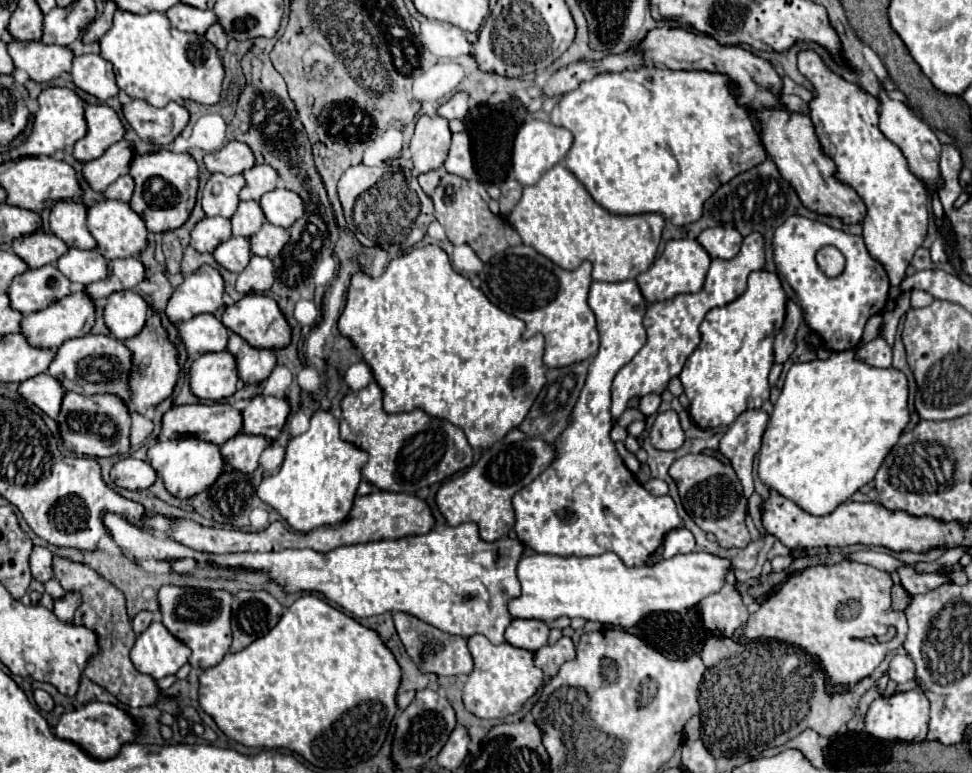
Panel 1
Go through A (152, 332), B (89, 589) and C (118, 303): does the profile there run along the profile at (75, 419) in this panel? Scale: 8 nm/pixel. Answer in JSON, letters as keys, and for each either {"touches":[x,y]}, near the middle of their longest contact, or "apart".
{"A":{"touches":[125,407]},"B":"apart","C":"apart"}

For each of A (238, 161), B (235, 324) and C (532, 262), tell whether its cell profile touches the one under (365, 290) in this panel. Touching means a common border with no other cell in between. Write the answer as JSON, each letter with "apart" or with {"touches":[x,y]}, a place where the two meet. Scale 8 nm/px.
{"A":"apart","B":"apart","C":{"touches":[521,320]}}

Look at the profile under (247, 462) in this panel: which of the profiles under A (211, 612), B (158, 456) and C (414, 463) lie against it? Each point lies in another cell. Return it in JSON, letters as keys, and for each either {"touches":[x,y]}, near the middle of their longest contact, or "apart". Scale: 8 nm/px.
{"A":"apart","B":{"touches":[221,457]},"C":"apart"}

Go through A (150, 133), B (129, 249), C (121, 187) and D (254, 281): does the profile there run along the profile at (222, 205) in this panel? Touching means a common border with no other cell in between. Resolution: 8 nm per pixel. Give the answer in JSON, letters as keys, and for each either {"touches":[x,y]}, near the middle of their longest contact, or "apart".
{"A":"apart","B":"apart","C":"apart","D":"apart"}

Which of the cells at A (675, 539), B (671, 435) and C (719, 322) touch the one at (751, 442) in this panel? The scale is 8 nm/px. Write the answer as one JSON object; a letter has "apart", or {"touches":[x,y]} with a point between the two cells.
{"A":"apart","B":"apart","C":{"touches":[740,414]}}

